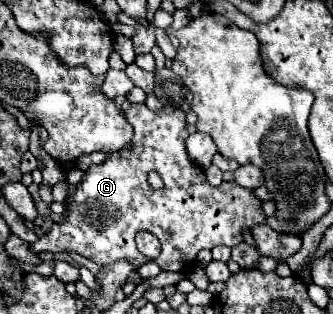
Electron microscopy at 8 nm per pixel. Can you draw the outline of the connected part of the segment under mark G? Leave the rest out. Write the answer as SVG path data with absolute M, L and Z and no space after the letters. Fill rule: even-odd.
M131 105L131 109L125 113L127 121L133 125L135 135L133 135L133 149L121 149L113 152L105 163L101 165L91 165L85 171L85 177L77 185L75 199L71 203L71 209L67 211L65 219L61 223L55 223L53 229L39 237L35 243L31 243L31 249L35 253L43 251L73 251L79 253L97 265L107 265L117 259L129 259L135 267L141 267L149 259L137 251L135 245L135 235L137 231L149 231L161 241L161 253L155 259L155 263L163 271L187 271L189 267L195 265L197 253L201 249L213 249L219 245L233 247L241 243L241 227L253 227L257 223L265 221L261 201L253 195L251 189L243 189L231 183L221 183L219 187L211 187L205 181L205 173L201 167L193 165L187 157L185 151L185 137L189 135L185 131L185 113L175 109L175 107L163 107L159 113L149 111L147 105ZM149 171L157 171L163 179L163 189L153 189L147 181Z

